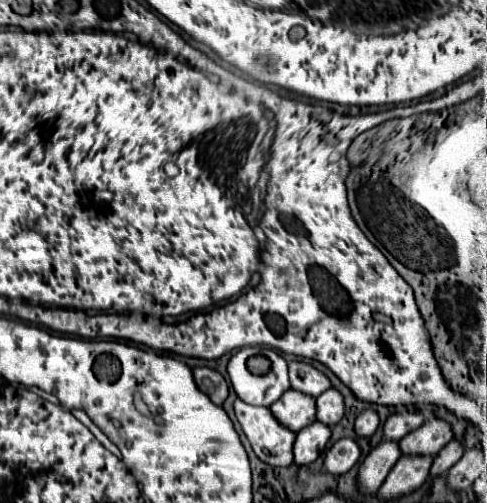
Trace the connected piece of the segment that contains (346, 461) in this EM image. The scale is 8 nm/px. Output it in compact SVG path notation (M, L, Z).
M340 439L336 441L330 451L326 453L326 459L324 459L324 465L330 473L334 475L342 475L346 473L348 469L354 467L354 463L360 459L360 447L356 443L356 439Z

